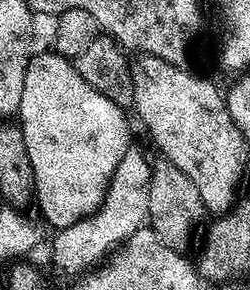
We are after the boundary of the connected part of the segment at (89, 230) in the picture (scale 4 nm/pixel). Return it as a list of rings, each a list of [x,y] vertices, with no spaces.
[[[137,145],[127,147],[124,157],[113,171],[109,189],[105,193],[102,205],[93,215],[80,222],[74,222],[68,227],[61,228],[55,235],[52,245],[52,255],[55,263],[66,271],[80,273],[100,260],[103,260],[123,240],[131,236],[138,228],[149,222],[148,204],[149,190],[151,188],[152,163],[142,153]]]

